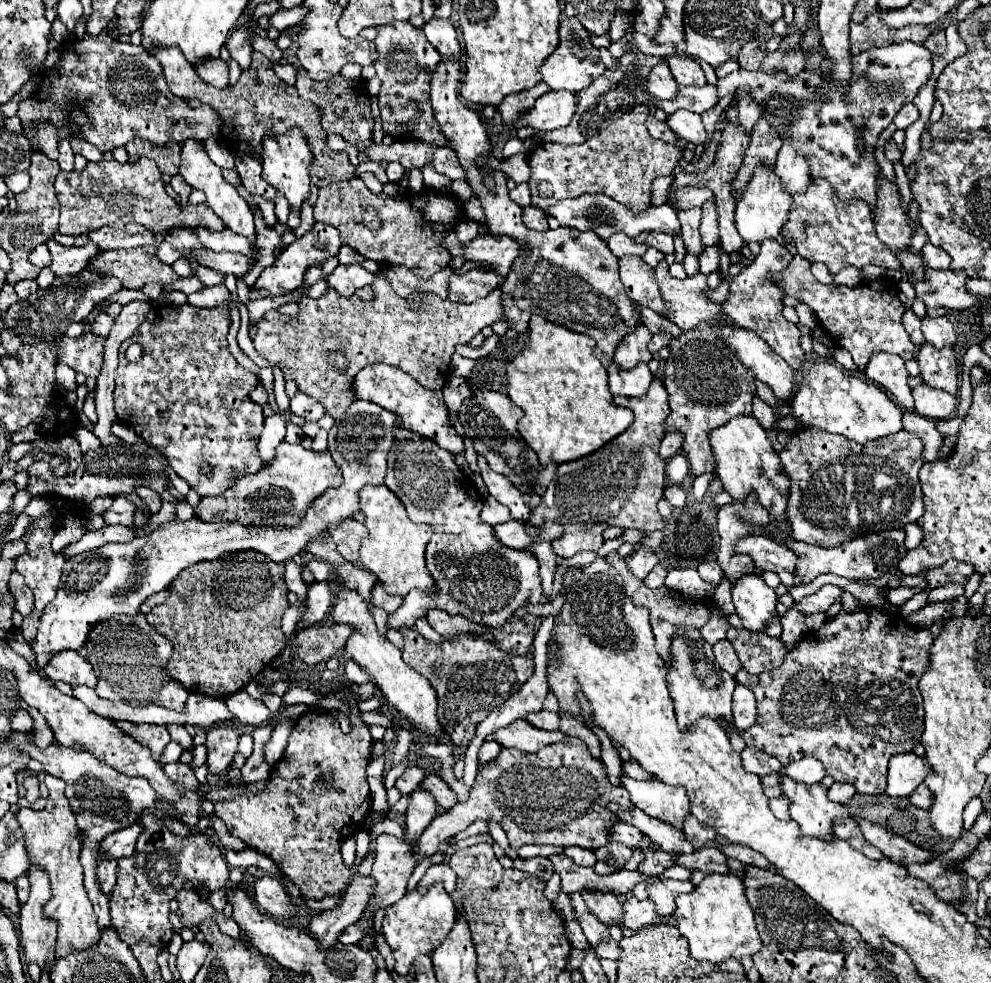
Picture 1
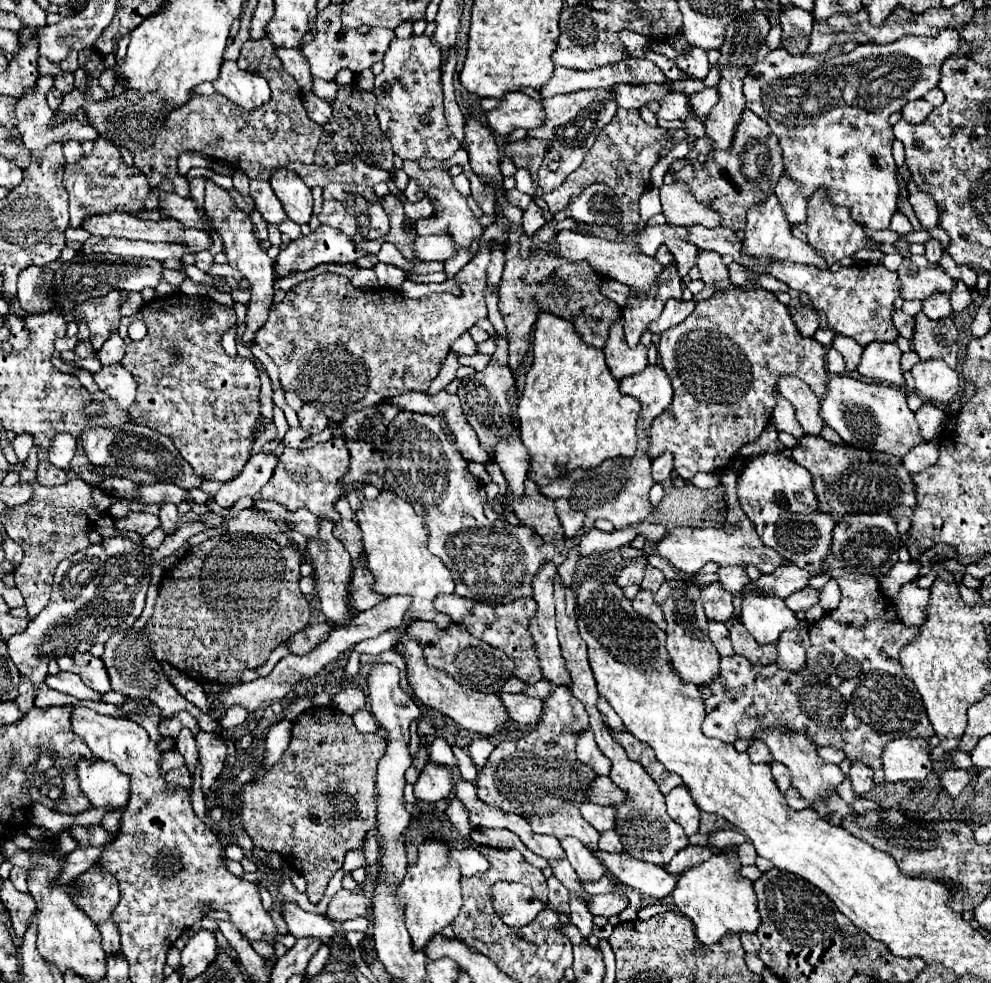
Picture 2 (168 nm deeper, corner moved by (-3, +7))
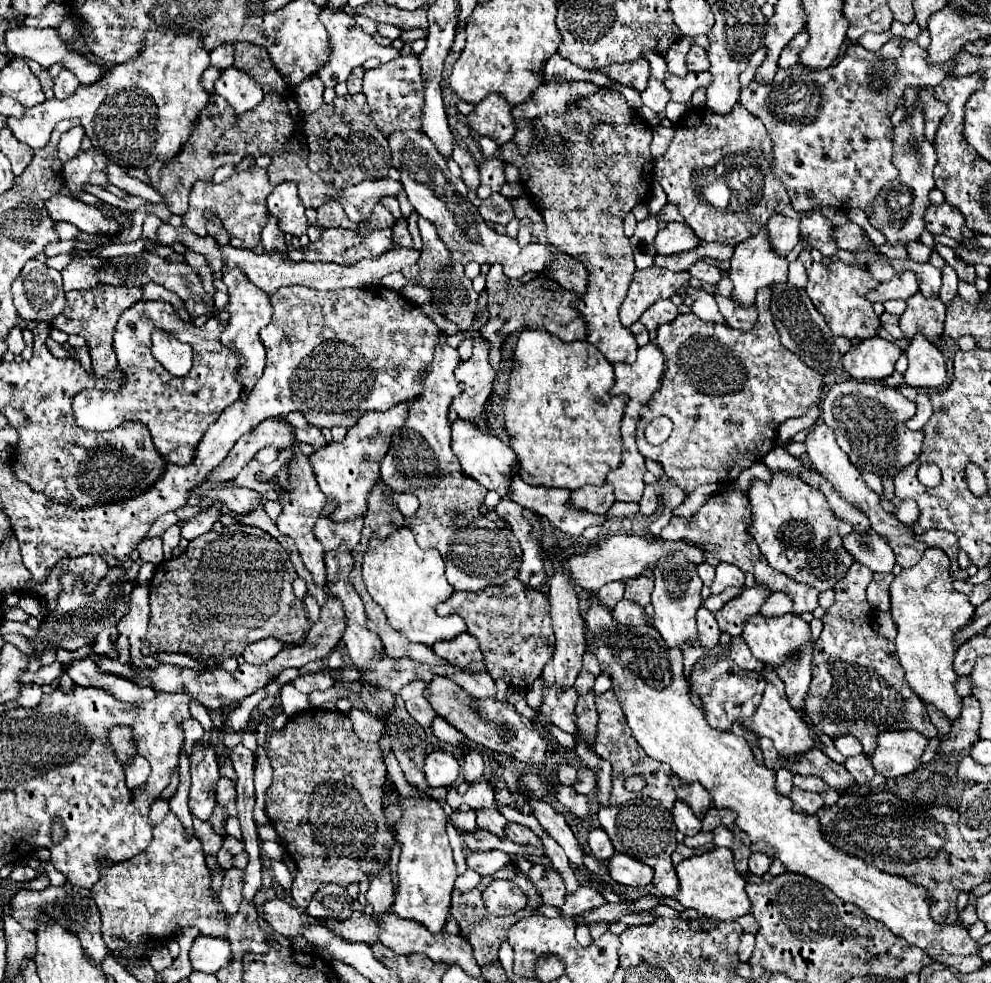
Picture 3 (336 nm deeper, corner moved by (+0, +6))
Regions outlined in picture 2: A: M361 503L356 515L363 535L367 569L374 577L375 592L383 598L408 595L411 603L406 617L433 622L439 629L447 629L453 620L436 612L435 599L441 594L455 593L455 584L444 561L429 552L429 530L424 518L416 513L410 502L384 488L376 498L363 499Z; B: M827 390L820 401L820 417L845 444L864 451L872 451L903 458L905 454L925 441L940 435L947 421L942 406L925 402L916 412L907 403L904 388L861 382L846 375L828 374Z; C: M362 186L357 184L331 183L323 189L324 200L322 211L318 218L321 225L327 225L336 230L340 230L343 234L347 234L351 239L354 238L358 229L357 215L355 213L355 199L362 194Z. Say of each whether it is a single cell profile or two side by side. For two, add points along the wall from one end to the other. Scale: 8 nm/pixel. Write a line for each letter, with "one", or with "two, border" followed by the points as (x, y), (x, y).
A: one
B: two, border (915, 412), (916, 423), (924, 441)
C: one

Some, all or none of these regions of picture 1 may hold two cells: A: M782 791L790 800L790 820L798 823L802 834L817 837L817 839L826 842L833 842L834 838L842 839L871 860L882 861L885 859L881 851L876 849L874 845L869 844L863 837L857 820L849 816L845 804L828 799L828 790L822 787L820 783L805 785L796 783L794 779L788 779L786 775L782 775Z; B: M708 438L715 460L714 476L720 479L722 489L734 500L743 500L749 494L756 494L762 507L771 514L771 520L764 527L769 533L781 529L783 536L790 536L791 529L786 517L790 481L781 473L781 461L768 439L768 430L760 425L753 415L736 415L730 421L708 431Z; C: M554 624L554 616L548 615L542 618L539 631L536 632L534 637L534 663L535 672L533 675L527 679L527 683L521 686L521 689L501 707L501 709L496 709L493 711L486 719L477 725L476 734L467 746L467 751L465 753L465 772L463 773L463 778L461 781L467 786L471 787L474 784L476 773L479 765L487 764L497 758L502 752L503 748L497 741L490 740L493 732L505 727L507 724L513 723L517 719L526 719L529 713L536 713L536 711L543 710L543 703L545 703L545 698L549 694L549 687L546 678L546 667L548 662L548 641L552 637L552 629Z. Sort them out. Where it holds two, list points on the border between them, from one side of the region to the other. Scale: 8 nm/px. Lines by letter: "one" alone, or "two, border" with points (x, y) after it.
A: two, border (848, 816), (842, 817), (832, 827), (833, 834), (836, 837)
B: one
C: two, border (489, 740), (477, 751), (477, 758), (480, 764)

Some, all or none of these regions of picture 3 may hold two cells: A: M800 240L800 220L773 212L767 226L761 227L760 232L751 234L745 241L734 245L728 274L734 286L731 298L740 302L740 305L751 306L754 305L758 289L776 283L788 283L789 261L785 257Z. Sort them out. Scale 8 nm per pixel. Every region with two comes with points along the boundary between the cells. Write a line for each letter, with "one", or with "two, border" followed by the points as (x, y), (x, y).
A: two, border (767, 226), (766, 229), (772, 246), (778, 252), (785, 255)

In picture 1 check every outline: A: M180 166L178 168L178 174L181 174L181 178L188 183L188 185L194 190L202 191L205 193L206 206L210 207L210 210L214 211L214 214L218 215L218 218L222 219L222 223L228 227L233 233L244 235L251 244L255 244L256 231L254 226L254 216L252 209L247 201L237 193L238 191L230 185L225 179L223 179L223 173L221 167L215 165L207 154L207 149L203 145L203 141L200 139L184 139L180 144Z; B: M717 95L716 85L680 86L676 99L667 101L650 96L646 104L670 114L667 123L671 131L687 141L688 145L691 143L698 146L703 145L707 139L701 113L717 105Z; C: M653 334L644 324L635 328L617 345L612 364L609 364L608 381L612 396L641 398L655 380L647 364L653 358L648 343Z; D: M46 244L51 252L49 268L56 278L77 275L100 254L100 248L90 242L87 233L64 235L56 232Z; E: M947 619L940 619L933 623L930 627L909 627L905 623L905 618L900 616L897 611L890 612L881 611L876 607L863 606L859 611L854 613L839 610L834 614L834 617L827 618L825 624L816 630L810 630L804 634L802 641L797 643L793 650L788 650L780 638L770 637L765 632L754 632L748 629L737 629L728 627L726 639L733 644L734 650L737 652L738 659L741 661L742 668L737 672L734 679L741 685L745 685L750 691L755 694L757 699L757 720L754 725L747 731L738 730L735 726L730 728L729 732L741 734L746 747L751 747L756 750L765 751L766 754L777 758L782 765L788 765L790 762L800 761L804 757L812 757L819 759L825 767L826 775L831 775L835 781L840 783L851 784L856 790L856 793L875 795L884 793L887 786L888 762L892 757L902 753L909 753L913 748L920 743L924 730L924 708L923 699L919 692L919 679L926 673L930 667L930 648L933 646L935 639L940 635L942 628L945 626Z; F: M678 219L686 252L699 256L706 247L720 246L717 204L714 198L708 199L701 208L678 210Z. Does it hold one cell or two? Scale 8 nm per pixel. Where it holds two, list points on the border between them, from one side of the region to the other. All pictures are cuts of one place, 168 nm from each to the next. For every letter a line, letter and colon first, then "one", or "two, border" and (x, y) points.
A: one
B: two, border (670, 114), (678, 108), (687, 108), (700, 114)
C: two, border (612, 364), (615, 363), (623, 369), (632, 368), (639, 362), (646, 364)
D: two, border (52, 237), (60, 244), (66, 246), (83, 245), (90, 242)
E: two, border (788, 650), (784, 655), (782, 663), (770, 670), (753, 674), (745, 668), (741, 668)
F: two, border (701, 208), (699, 238), (704, 247)

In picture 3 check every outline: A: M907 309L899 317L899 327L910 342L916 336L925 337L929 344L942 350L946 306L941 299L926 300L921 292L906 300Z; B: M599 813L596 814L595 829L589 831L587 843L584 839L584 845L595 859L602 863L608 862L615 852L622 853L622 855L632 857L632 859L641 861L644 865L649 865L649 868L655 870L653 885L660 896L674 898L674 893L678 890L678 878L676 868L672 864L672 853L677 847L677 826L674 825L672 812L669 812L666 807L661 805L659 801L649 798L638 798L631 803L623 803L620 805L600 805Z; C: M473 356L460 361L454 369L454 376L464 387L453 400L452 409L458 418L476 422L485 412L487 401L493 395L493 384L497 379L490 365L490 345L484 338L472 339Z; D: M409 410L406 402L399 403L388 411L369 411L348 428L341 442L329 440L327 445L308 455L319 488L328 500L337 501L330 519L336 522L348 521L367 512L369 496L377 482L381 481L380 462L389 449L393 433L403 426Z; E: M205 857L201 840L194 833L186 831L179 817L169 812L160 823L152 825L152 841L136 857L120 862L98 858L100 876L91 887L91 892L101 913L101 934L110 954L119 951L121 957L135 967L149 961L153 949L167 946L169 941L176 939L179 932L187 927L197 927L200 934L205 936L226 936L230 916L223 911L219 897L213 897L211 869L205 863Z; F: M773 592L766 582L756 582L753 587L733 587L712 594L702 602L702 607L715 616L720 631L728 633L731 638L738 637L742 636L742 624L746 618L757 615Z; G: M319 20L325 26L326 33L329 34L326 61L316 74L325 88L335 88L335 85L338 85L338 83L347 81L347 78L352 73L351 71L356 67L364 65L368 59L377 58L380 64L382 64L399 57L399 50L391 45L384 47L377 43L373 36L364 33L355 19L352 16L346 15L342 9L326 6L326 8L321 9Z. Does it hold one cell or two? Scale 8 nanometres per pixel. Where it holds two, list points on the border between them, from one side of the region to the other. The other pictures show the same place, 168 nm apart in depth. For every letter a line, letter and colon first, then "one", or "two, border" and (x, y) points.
A: one
B: two, border (596, 824), (608, 835), (608, 839), (616, 851)
C: one
D: one
E: one
F: two, border (741, 588), (728, 602), (714, 615)
G: one

